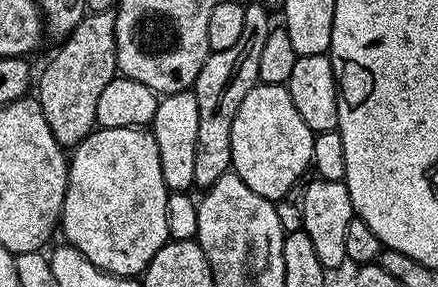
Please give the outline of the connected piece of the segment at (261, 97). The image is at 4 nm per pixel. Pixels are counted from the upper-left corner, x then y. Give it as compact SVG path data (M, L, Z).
M258 83L242 99L238 115L234 115L234 127L230 131L232 169L258 195L270 202L277 202L292 189L297 188L300 176L309 172L312 164L312 138L310 127L298 115L294 99L290 99L283 85Z

